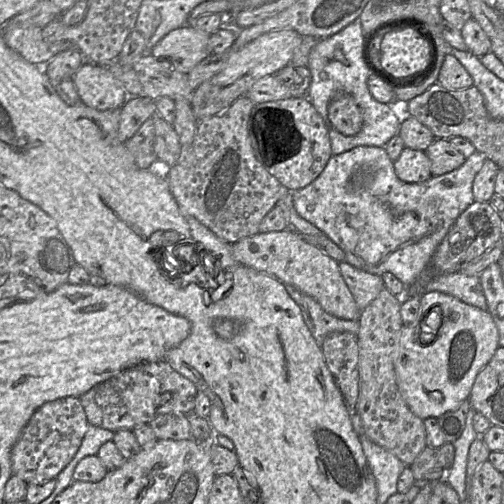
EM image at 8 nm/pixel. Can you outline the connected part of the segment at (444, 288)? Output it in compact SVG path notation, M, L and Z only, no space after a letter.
M461 272L439 274L425 285L425 292L432 291L454 296L466 304L488 311L479 276L468 276Z

